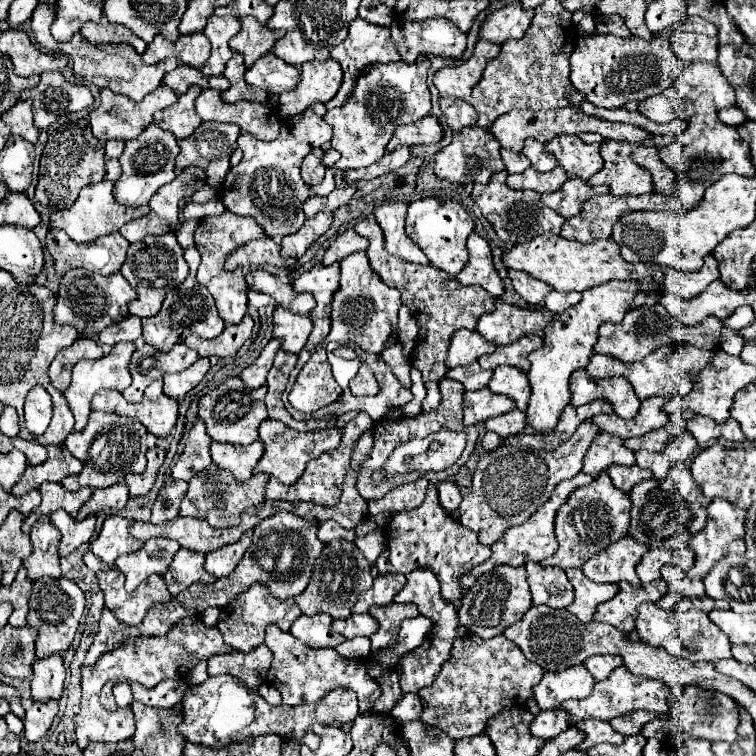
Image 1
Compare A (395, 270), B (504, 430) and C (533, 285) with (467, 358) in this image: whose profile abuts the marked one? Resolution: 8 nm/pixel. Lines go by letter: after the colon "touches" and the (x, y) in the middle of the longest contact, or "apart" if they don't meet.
A: touches (449, 342)
B: apart
C: apart

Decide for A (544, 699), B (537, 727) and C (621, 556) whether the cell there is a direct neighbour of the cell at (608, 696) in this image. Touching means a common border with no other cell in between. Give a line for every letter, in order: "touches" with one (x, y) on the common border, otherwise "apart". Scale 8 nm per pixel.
A: touches (580, 698)
B: touches (567, 713)
C: apart

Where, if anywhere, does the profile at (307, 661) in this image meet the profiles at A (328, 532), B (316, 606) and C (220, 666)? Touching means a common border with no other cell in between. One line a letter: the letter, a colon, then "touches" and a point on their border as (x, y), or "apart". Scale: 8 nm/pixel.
A: apart
B: apart
C: touches (271, 660)

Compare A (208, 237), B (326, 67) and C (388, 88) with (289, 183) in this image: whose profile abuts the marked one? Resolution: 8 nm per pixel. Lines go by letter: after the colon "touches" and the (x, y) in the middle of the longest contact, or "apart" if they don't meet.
A: touches (248, 216)
B: touches (297, 114)
C: touches (331, 128)

